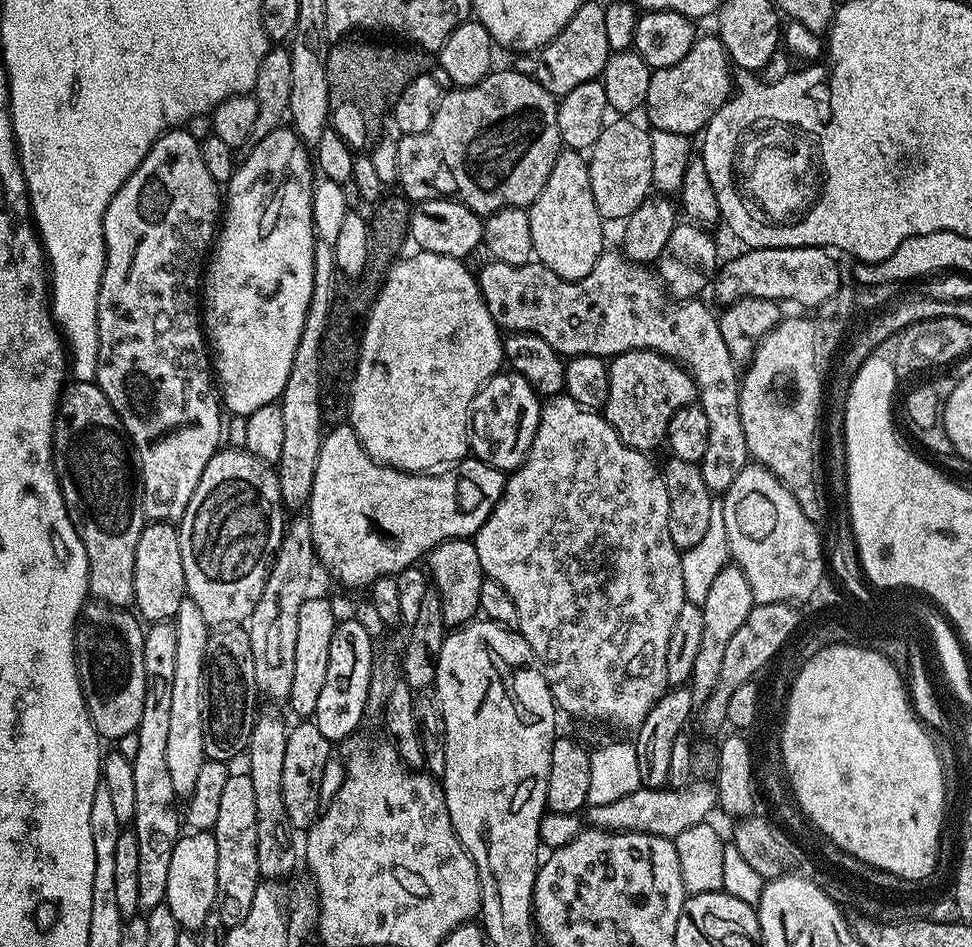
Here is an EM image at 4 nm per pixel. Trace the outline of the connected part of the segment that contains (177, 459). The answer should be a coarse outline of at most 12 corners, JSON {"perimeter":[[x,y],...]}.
{"perimeter":[[185,130],[104,215],[98,370],[144,519],[222,444],[202,273],[222,188]]}

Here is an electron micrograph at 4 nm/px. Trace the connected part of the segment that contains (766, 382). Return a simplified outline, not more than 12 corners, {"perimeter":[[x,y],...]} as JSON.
{"perimeter":[[781,319],[740,376],[749,457],[813,522],[817,325]]}

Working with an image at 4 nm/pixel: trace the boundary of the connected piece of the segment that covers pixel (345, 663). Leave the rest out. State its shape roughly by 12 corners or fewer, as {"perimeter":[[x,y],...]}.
{"perimeter":[[337,623],[314,717],[327,740],[366,719],[374,640]]}

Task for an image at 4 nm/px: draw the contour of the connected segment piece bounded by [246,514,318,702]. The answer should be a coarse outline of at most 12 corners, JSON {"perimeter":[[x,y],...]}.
{"perimeter":[[307,515],[287,521],[246,621],[261,697],[287,701],[298,610],[318,561]]}

